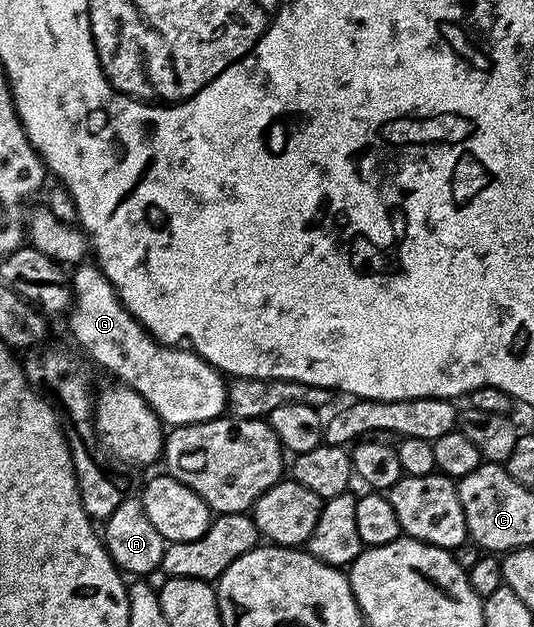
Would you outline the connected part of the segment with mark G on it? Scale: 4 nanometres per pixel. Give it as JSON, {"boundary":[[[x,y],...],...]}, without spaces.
{"boundary":[[[80,264],[71,271],[72,304],[67,311],[68,330],[72,338],[101,366],[113,374],[115,381],[129,386],[153,409],[153,412],[169,427],[189,426],[195,422],[209,422],[211,418],[219,418],[225,413],[228,404],[228,387],[225,375],[214,369],[205,358],[201,358],[191,348],[166,346],[156,341],[147,328],[135,318],[122,304],[116,295],[116,289],[106,280],[99,266]]]}

